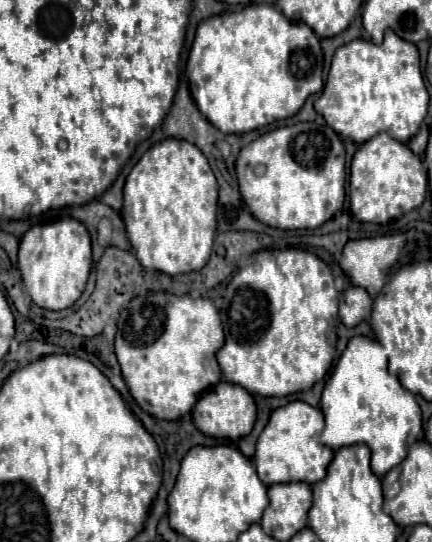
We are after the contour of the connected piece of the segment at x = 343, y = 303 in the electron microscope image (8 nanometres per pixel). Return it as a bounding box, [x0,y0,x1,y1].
[339,288,371,326]

